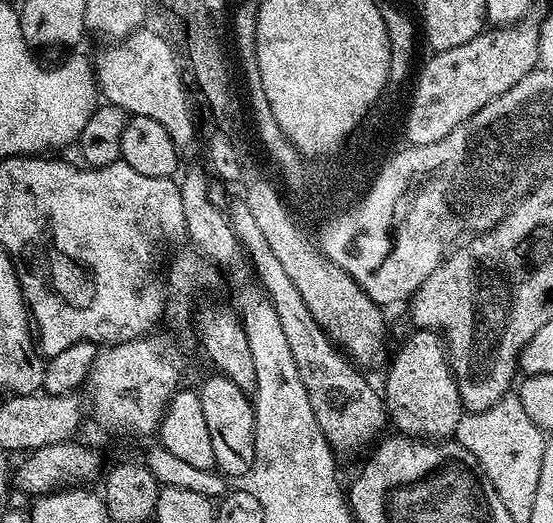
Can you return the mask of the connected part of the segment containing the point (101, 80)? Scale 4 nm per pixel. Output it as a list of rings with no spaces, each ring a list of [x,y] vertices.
[[[141,28],[108,47],[94,58],[94,78],[99,93],[109,106],[120,106],[132,116],[145,115],[160,123],[178,149],[196,138],[196,124],[188,94],[167,40],[160,34]]]

